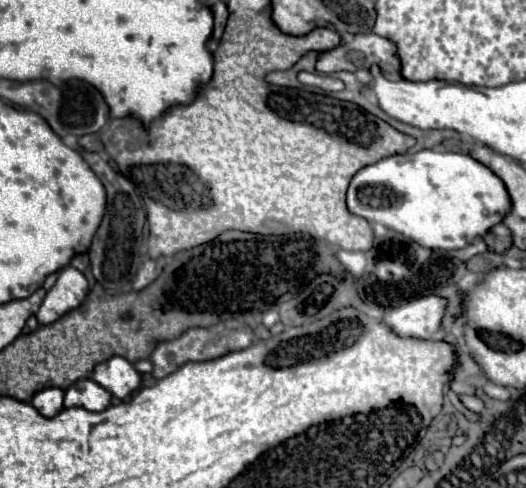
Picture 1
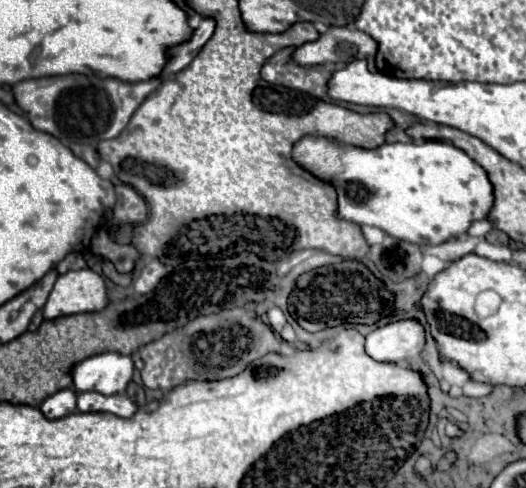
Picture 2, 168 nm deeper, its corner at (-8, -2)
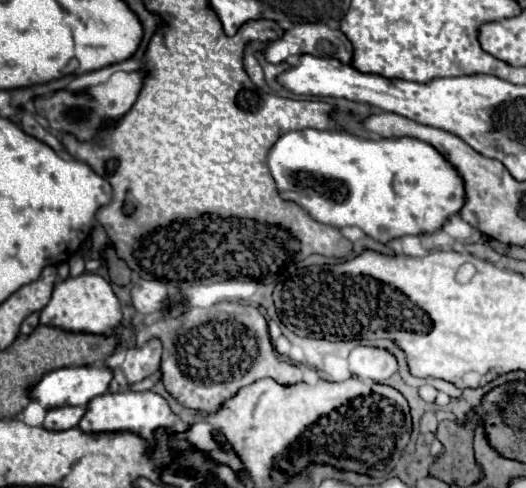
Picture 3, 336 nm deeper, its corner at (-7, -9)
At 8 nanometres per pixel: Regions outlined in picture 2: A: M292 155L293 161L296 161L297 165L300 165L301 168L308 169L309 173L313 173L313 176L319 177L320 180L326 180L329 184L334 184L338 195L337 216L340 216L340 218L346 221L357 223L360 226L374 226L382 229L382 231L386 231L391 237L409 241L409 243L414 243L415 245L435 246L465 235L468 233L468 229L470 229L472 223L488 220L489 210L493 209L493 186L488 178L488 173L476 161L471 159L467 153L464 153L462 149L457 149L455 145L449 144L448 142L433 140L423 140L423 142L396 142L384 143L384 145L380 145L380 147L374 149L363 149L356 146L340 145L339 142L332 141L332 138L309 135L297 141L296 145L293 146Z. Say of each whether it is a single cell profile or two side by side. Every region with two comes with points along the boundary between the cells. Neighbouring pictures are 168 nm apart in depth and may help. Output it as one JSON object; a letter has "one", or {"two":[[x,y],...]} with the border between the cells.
{"A":"one"}

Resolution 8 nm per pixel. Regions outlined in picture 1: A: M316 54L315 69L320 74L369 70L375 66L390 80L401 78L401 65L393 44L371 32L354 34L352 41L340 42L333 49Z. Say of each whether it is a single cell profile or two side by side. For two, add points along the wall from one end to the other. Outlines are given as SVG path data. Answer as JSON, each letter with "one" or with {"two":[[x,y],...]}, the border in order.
{"A":"one"}

